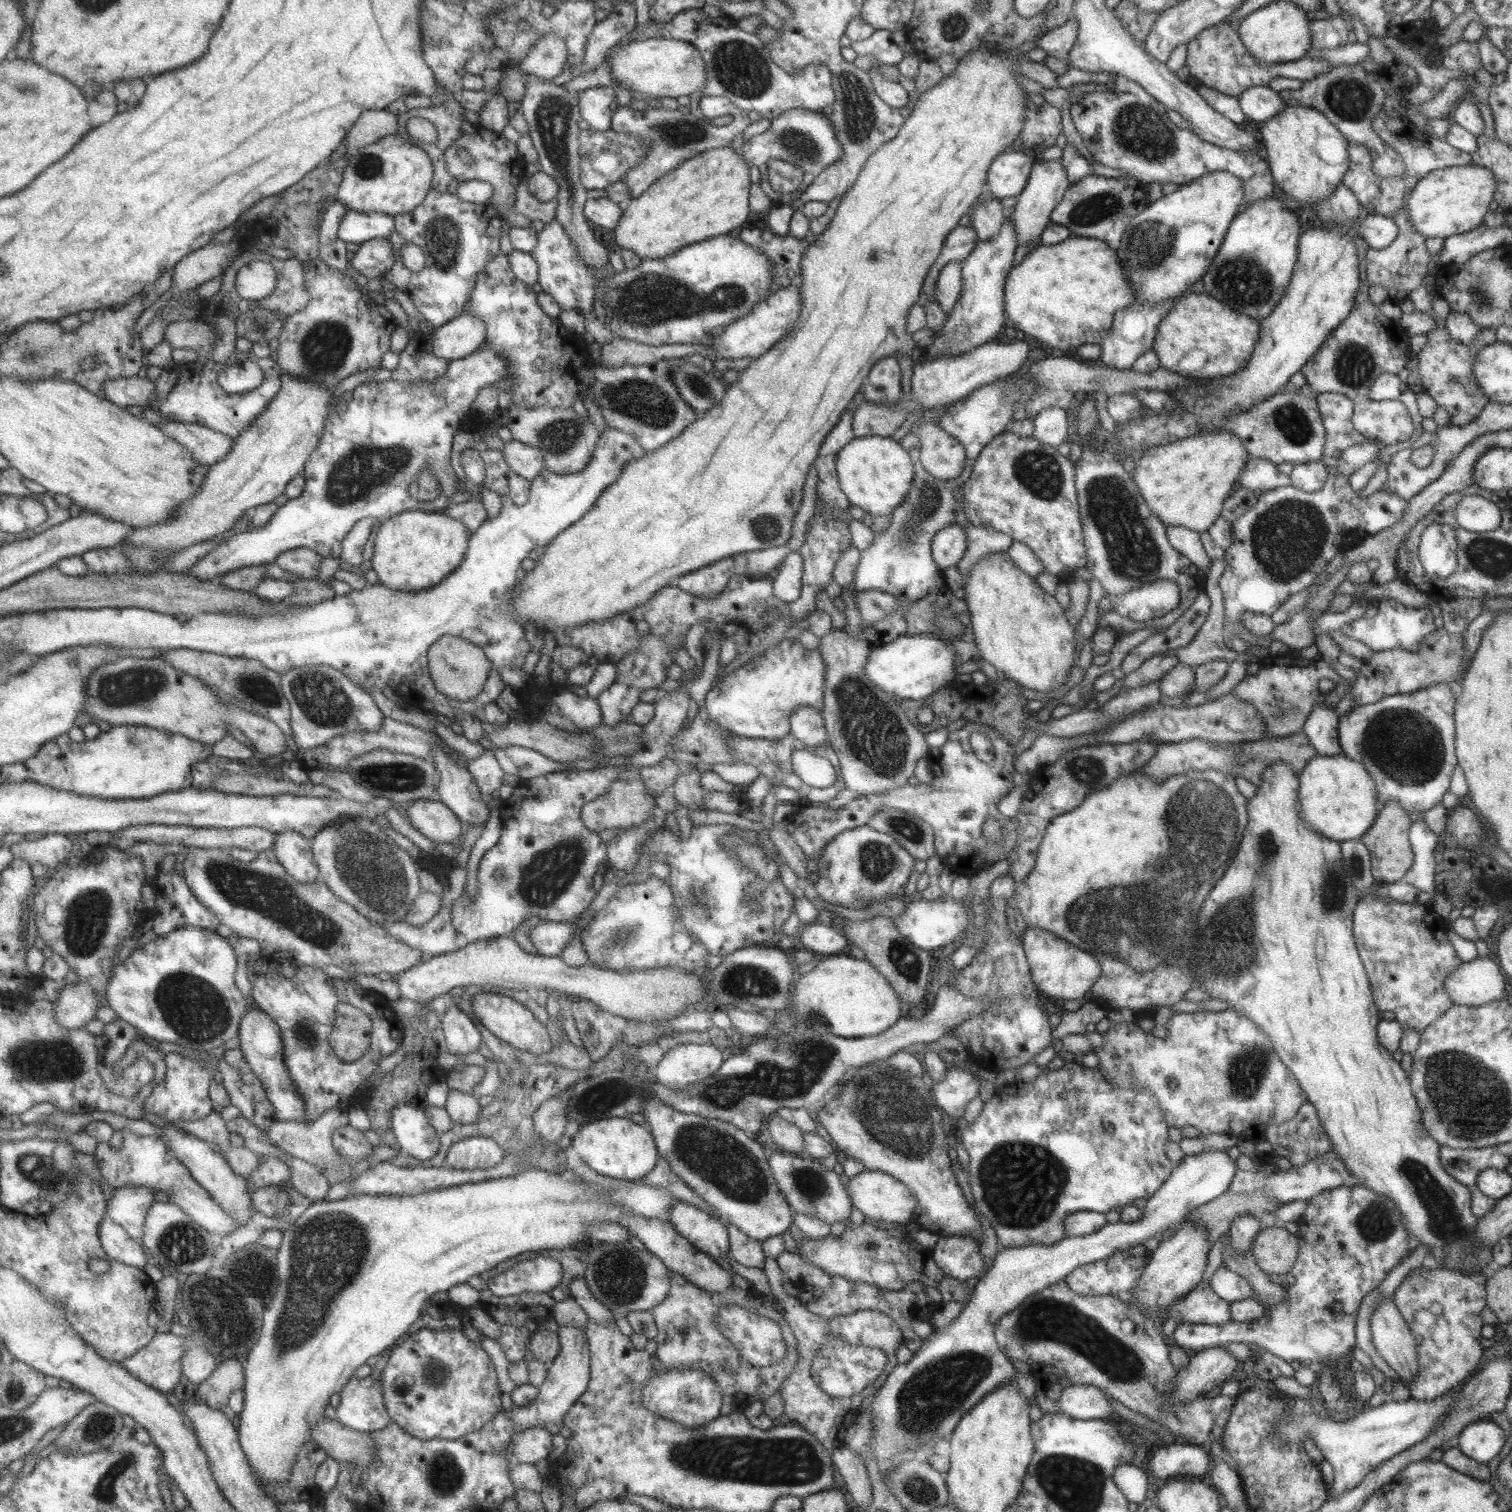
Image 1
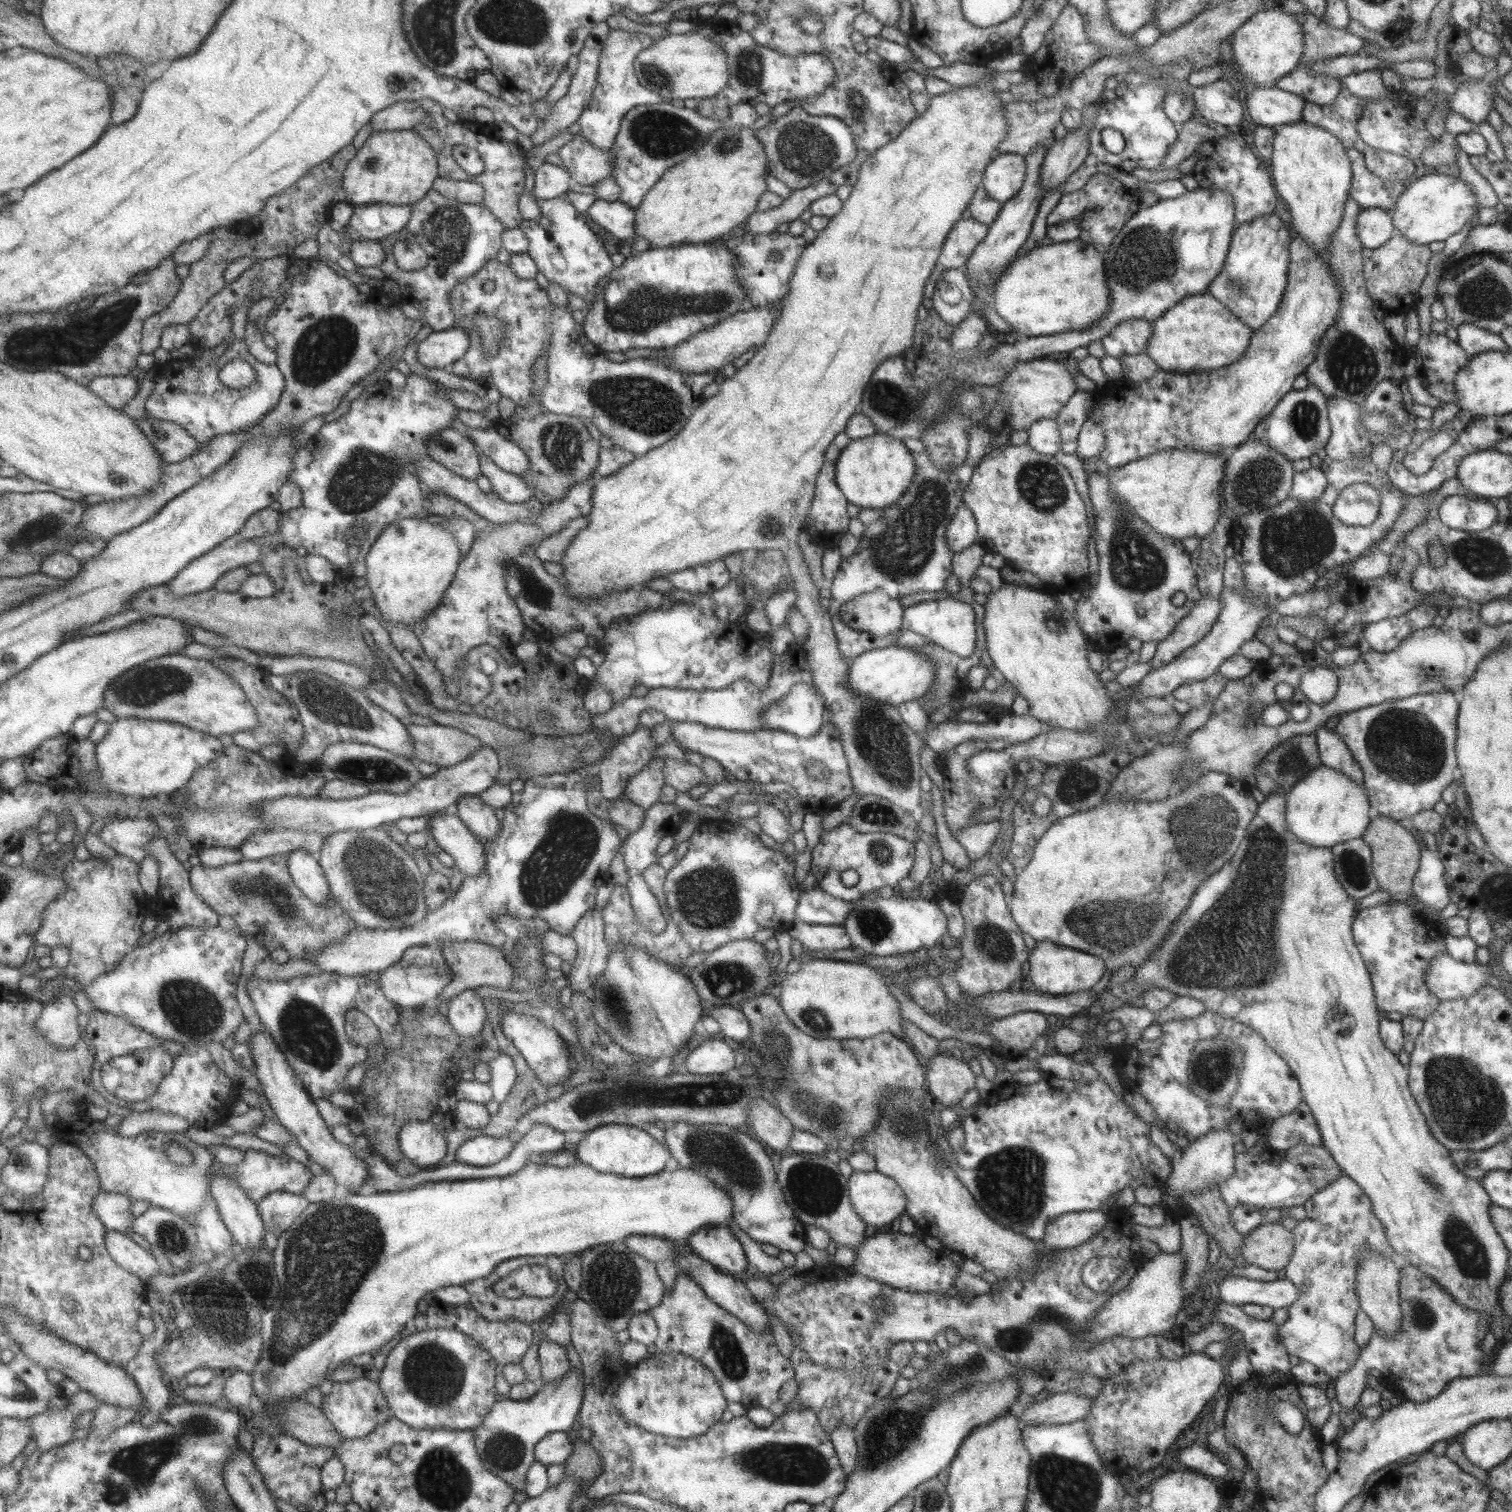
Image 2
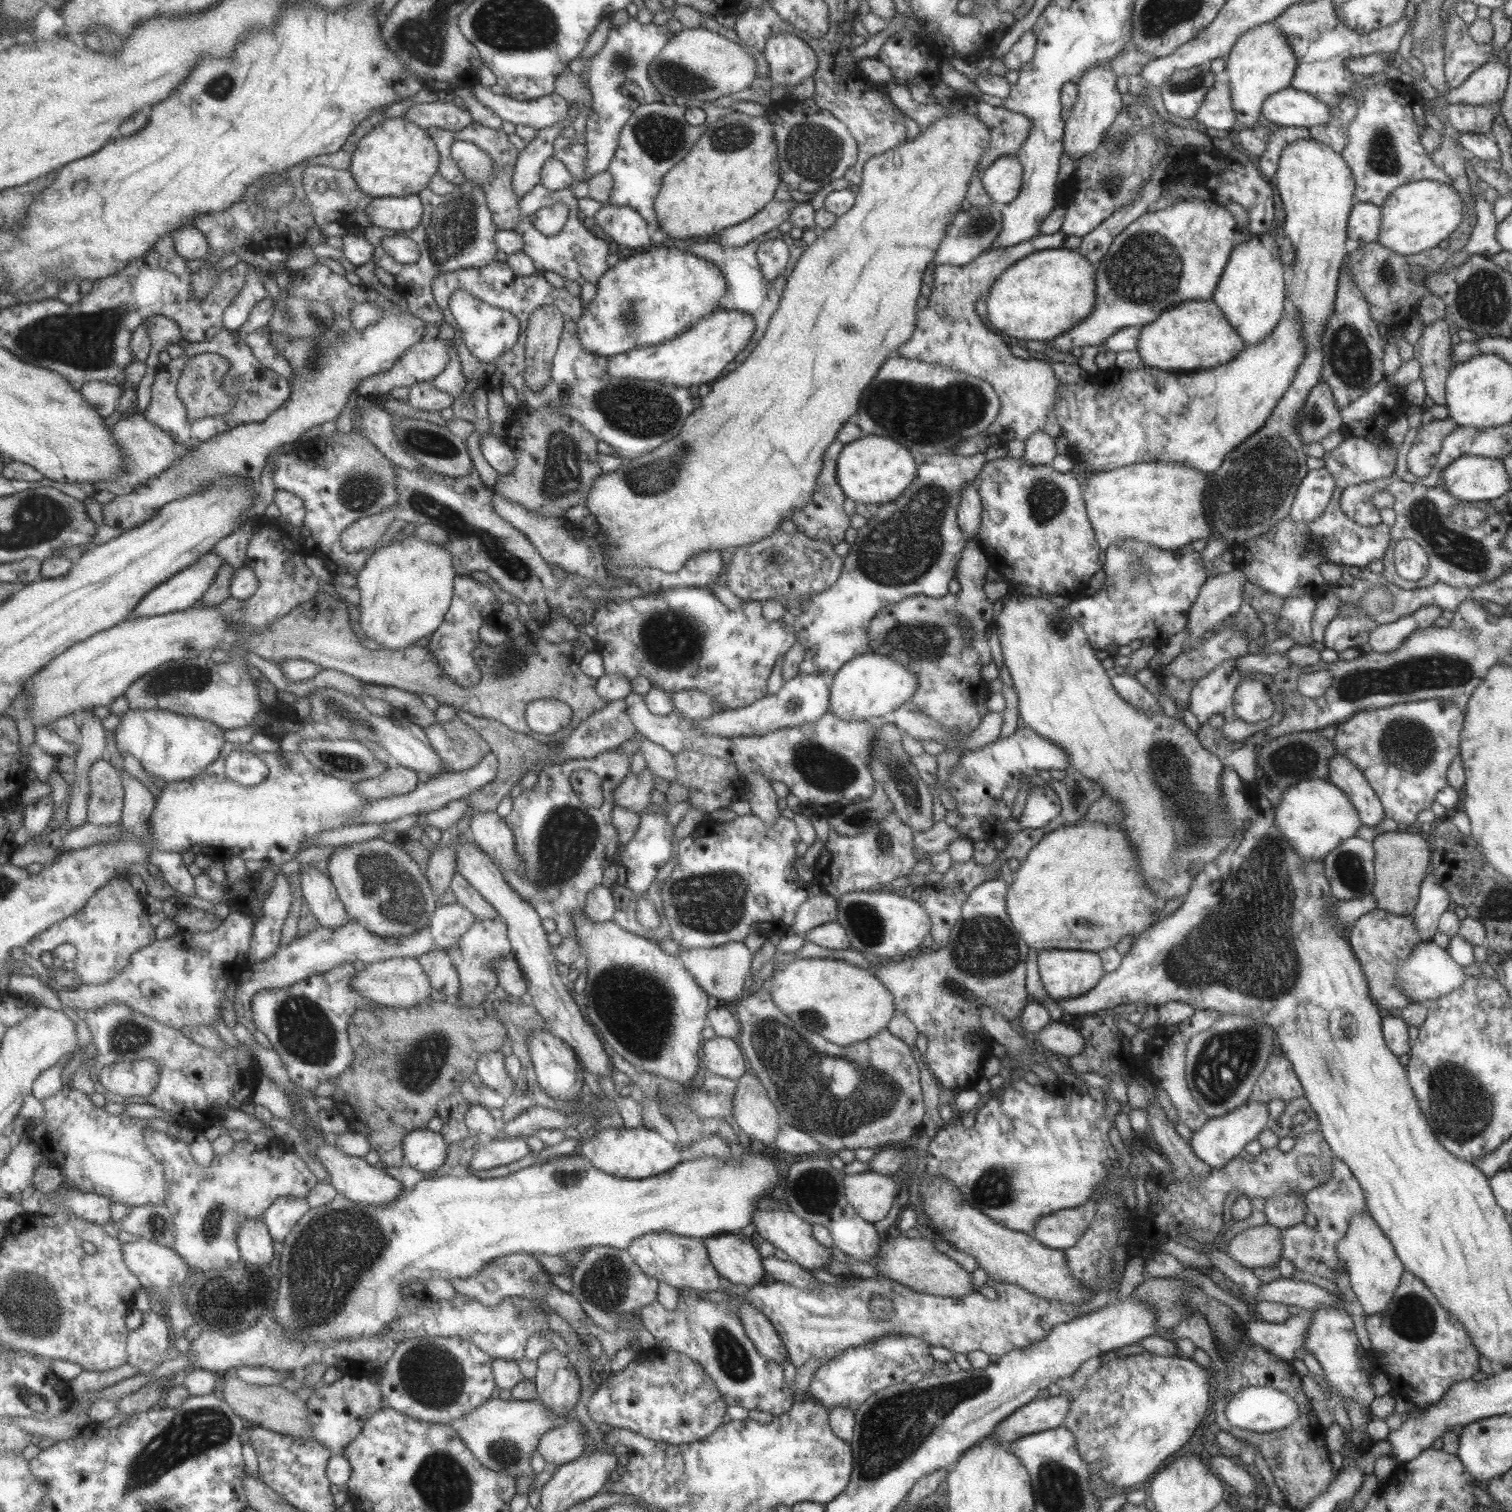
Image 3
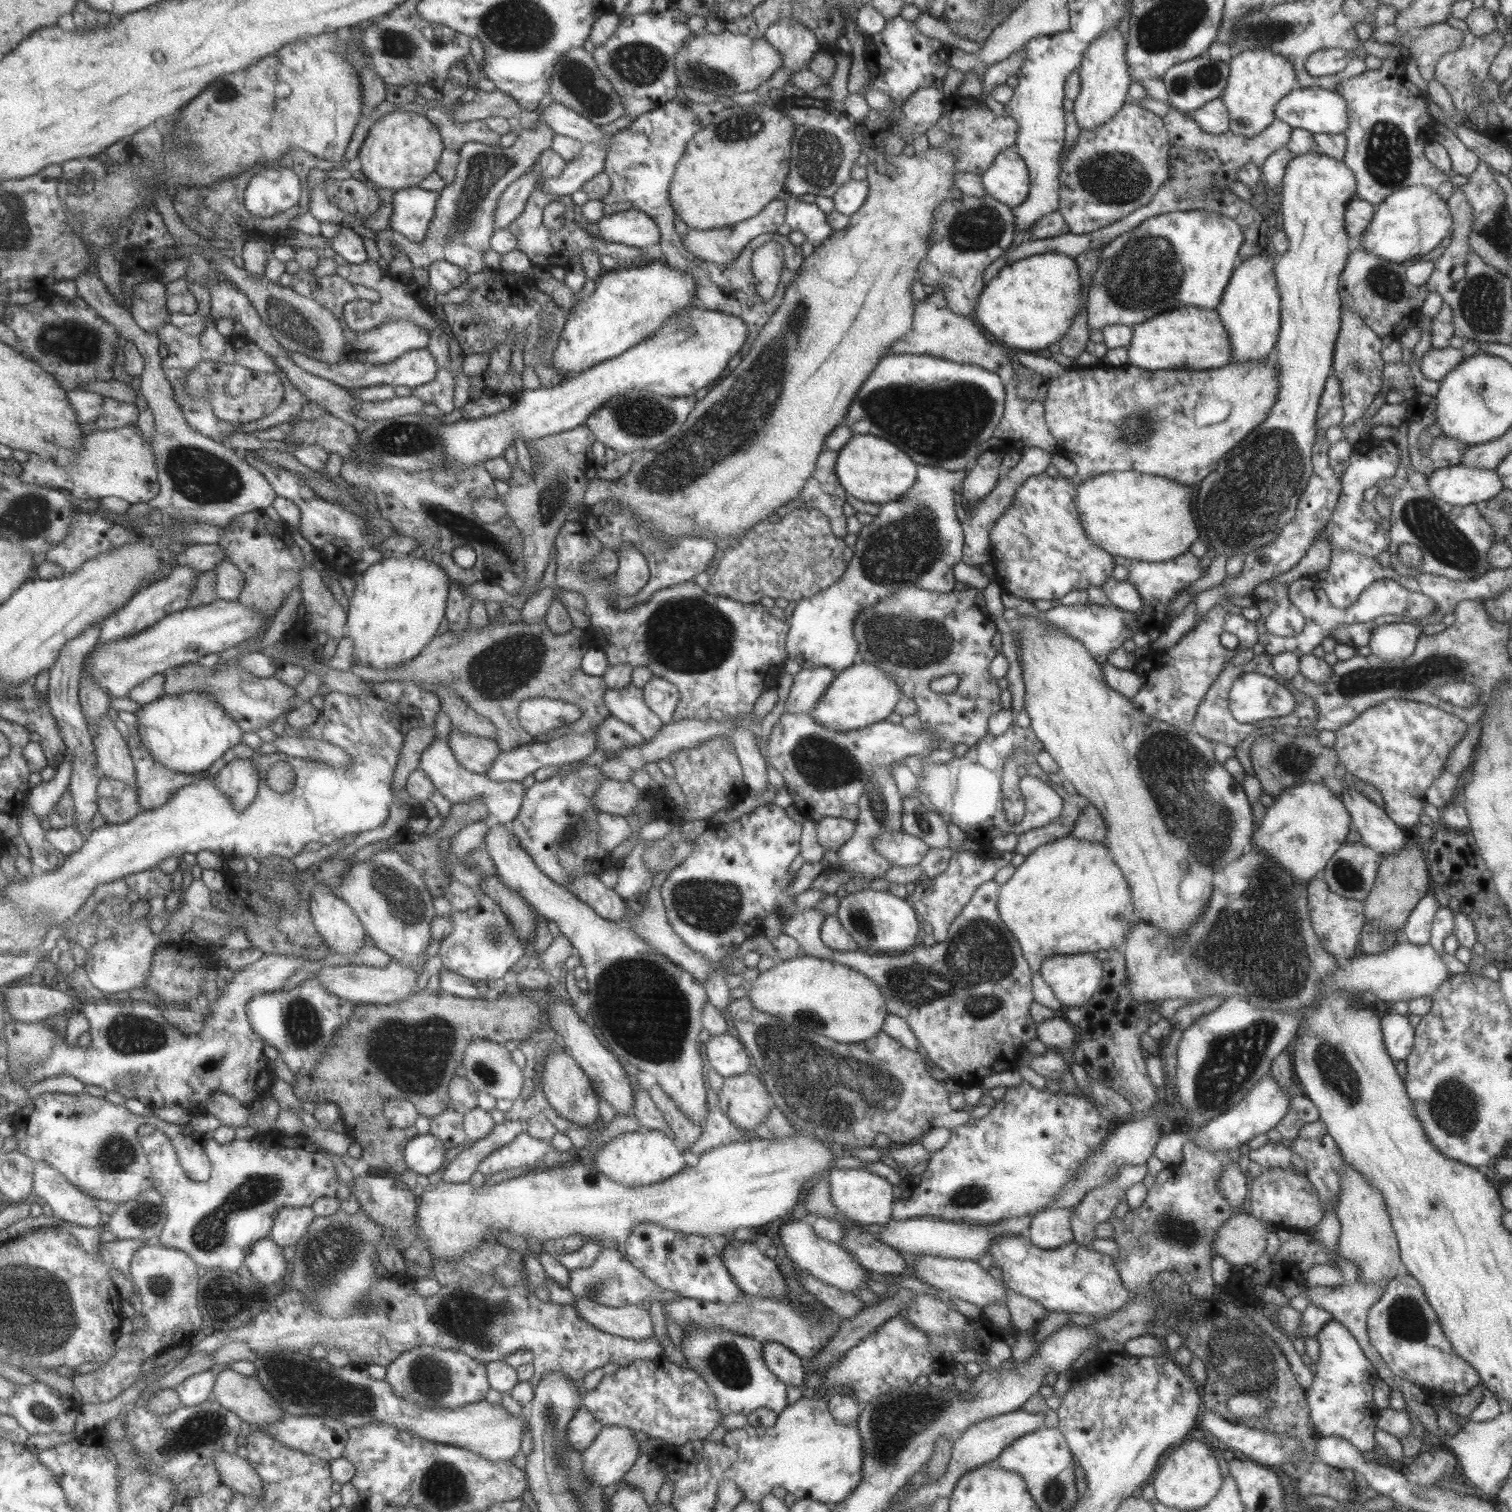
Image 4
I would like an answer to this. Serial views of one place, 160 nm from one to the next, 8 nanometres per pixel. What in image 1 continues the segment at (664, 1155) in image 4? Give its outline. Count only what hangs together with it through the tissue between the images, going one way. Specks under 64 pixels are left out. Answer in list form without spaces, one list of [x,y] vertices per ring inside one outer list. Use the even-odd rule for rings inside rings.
[[[611,1117],[584,1122],[578,1126],[578,1132],[571,1138],[570,1145],[586,1166],[597,1174],[627,1182],[645,1176],[655,1166],[658,1157],[652,1135],[629,1117]]]

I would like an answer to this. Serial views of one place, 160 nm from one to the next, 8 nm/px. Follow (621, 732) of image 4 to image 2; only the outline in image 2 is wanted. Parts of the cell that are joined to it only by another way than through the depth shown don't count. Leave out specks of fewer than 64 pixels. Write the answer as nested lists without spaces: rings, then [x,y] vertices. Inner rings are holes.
[[[665,758],[663,765],[664,784],[672,786],[677,792],[687,792],[704,780],[704,772],[694,764],[681,760]]]

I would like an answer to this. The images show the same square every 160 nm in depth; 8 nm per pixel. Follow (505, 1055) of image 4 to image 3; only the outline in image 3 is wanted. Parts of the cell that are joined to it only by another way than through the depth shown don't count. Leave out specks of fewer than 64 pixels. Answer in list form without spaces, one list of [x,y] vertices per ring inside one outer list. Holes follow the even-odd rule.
[[[492,1050],[491,1052],[484,1052],[477,1059],[477,1069],[474,1074],[479,1077],[481,1084],[495,1090],[497,1093],[502,1094],[505,1098],[510,1099],[515,1092],[517,1085],[520,1081],[511,1081],[509,1075],[505,1073],[505,1067],[503,1067],[504,1057],[498,1050]]]

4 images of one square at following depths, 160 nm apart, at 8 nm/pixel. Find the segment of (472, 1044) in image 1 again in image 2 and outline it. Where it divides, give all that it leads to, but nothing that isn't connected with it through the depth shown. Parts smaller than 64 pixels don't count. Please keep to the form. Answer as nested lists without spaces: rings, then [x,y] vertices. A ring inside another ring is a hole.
[[[473,988],[450,998],[447,1002],[447,1019],[460,1036],[471,1038],[481,1032],[481,1026],[486,1020],[482,999],[473,995]]]

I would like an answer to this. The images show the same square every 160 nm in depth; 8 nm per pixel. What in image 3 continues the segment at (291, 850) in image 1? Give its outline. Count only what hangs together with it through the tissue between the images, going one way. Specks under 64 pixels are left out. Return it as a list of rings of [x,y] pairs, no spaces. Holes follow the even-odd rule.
[[[309,864],[300,865],[299,869],[303,898],[320,920],[321,926],[339,928],[353,920],[344,901],[340,899],[336,885],[326,871],[317,870]]]

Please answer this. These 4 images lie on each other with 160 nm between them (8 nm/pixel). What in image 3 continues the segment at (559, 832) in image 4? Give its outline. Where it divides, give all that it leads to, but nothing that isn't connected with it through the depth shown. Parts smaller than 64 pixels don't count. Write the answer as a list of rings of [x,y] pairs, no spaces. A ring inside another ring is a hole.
[[[611,749],[608,751],[603,751],[597,754],[597,756],[589,757],[589,758],[578,758],[578,759],[567,759],[563,762],[545,765],[537,775],[537,782],[534,786],[529,789],[522,789],[520,794],[514,798],[513,805],[511,807],[511,812],[507,814],[504,818],[504,823],[511,829],[514,838],[514,849],[519,857],[521,863],[523,863],[523,872],[521,874],[517,874],[517,872],[507,872],[507,870],[503,870],[500,868],[500,872],[504,874],[505,882],[515,891],[518,895],[524,900],[525,903],[529,904],[535,909],[535,912],[538,914],[540,920],[543,918],[551,918],[555,923],[555,932],[559,934],[559,936],[565,937],[571,934],[574,934],[574,922],[572,921],[572,914],[576,914],[576,912],[582,912],[582,908],[585,906],[585,901],[587,898],[587,893],[595,888],[601,882],[601,877],[603,871],[606,867],[613,864],[614,856],[616,852],[616,848],[620,844],[618,839],[617,831],[615,827],[611,824],[610,814],[614,807],[613,800],[613,789],[630,773],[629,770],[629,762],[631,760],[631,754],[627,755],[626,751],[622,753],[619,749]],[[585,769],[591,772],[594,772],[599,778],[599,787],[602,792],[602,803],[597,807],[593,808],[591,806],[585,806],[581,801],[577,799],[576,794],[573,792],[573,789],[570,786],[570,782],[568,781],[569,775],[575,770]]]

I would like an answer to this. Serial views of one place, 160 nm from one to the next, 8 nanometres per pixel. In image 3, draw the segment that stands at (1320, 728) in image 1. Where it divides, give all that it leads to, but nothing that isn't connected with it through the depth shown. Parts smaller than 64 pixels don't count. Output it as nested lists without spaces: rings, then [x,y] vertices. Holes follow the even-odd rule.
[[[1339,751],[1328,760],[1328,779],[1355,807],[1360,824],[1375,827],[1385,817],[1380,800],[1366,778]]]

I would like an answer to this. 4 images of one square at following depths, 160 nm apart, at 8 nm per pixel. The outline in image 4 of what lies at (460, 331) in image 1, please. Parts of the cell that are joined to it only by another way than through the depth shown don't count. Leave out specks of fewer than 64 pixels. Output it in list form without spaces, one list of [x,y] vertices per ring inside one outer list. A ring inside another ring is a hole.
[[[429,348],[411,350],[397,360],[383,364],[355,362],[350,361],[349,359],[343,359],[337,364],[329,364],[328,362],[321,362],[316,358],[311,358],[305,353],[295,352],[294,350],[288,351],[293,357],[293,360],[305,370],[308,370],[317,376],[328,378],[335,382],[335,384],[340,384],[340,386],[349,390],[363,389],[371,387],[373,384],[392,384],[392,386],[395,387],[409,386],[415,390],[423,384],[434,381],[440,371],[436,356],[433,356],[433,353]]]

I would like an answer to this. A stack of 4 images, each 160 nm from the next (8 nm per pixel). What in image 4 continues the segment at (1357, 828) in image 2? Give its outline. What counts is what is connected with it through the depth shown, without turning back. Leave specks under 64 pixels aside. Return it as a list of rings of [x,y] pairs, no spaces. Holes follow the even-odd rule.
[[[1303,781],[1292,787],[1285,787],[1266,808],[1257,830],[1252,834],[1253,843],[1264,852],[1284,873],[1291,875],[1294,881],[1307,883],[1317,878],[1327,864],[1329,857],[1343,844],[1349,834],[1350,816],[1343,801],[1322,784]]]

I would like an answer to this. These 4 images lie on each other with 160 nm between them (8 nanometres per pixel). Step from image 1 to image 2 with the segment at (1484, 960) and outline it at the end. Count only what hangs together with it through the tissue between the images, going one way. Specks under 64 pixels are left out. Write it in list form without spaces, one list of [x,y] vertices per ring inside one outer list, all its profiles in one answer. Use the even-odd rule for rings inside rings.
[[[1446,952],[1434,956],[1426,968],[1425,984],[1441,1000],[1469,998],[1489,980],[1487,965],[1453,960]]]

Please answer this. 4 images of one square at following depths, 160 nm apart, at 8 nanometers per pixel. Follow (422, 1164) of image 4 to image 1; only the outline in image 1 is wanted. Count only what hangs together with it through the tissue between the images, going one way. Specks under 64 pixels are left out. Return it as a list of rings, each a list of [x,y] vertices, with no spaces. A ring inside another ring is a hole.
[[[401,1104],[392,1112],[392,1128],[402,1150],[417,1159],[429,1160],[439,1154],[441,1138],[421,1105]]]

